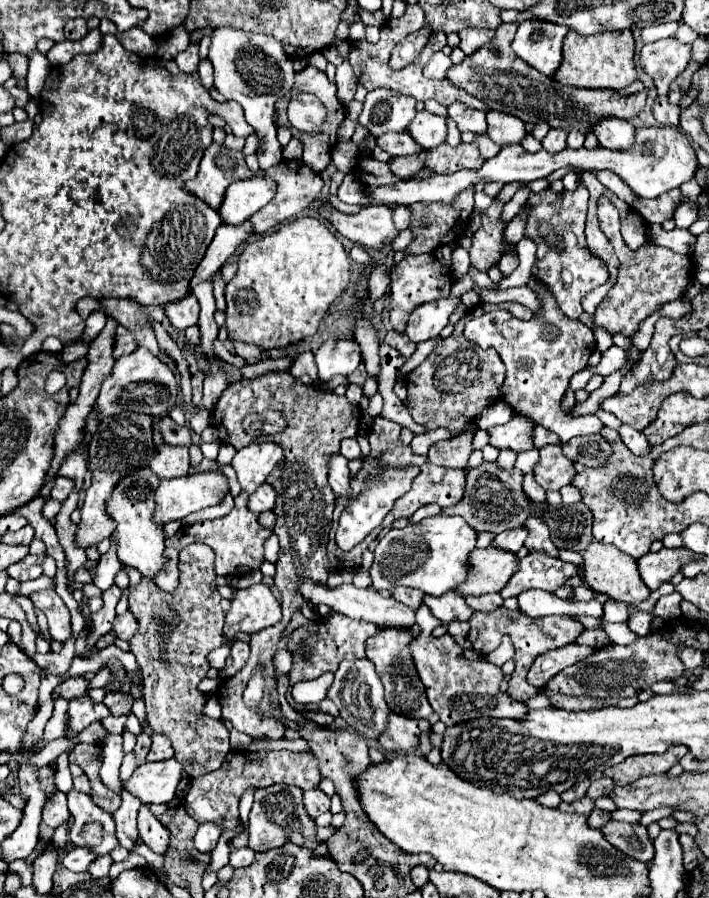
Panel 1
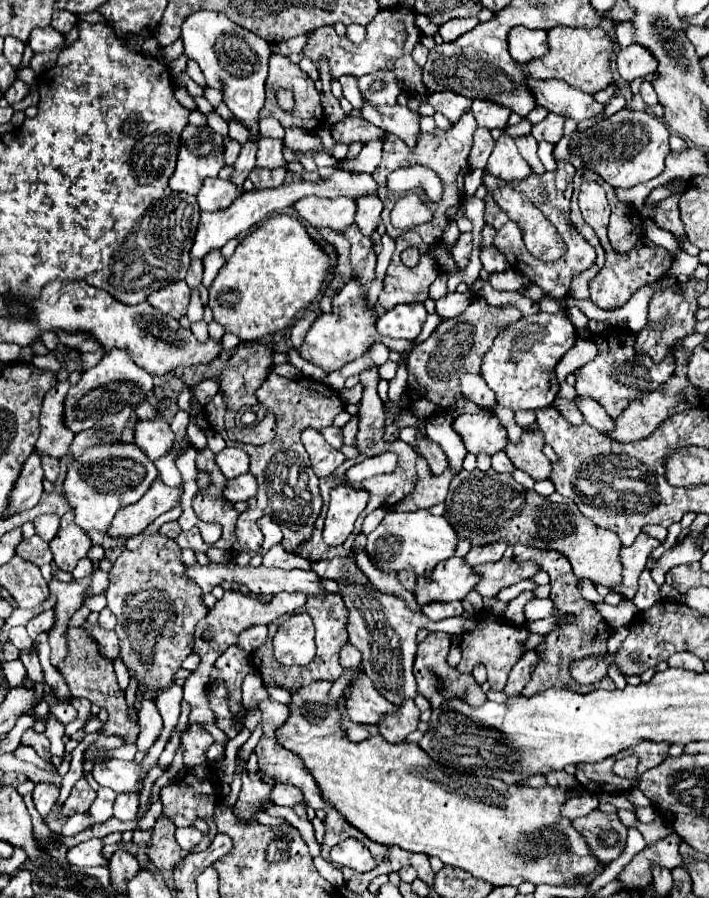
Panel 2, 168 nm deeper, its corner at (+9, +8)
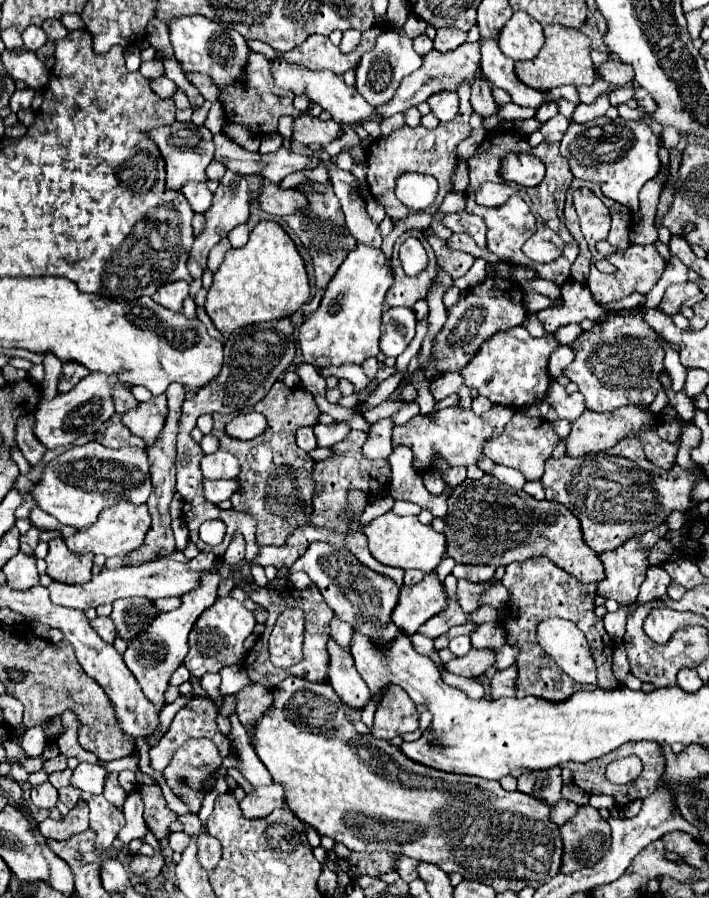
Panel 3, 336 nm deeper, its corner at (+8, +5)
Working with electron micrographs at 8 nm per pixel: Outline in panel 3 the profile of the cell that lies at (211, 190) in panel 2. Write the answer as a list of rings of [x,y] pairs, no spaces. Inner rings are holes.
[[[187,183],[187,185],[183,185],[181,193],[187,197],[187,201],[191,203],[195,213],[205,213],[211,207],[213,193],[207,189],[205,183]]]

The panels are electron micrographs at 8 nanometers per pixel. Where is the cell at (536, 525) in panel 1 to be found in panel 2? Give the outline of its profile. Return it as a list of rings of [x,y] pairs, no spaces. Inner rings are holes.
[[[516,544],[514,546],[514,560],[518,564],[526,562],[526,560],[532,560],[540,570],[548,572],[550,586],[552,586],[550,600],[554,602],[554,606],[558,610],[558,616],[564,618],[564,616],[570,614],[574,618],[572,622],[562,620],[560,626],[556,630],[552,630],[550,634],[546,634],[544,640],[534,648],[536,654],[538,654],[538,664],[534,668],[534,672],[532,672],[530,682],[524,686],[522,694],[530,696],[530,694],[536,694],[536,692],[542,692],[542,690],[548,690],[548,688],[568,688],[568,690],[574,690],[574,692],[590,692],[594,688],[614,690],[616,686],[614,686],[614,682],[610,678],[602,678],[598,684],[578,684],[568,672],[568,666],[570,666],[570,660],[572,660],[572,652],[574,654],[578,652],[578,656],[604,656],[606,654],[608,636],[598,636],[598,628],[604,626],[604,618],[600,616],[600,612],[594,608],[592,602],[582,598],[582,594],[578,590],[580,580],[572,574],[570,562],[566,562],[566,556],[558,554],[556,550],[538,550],[538,548]]]

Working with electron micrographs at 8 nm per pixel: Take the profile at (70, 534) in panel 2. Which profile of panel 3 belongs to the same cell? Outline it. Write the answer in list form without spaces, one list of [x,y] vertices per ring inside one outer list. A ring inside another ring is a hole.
[[[53,537],[49,541],[49,553],[45,557],[47,573],[61,583],[87,583],[91,579],[93,555],[75,557],[65,545],[63,537]]]

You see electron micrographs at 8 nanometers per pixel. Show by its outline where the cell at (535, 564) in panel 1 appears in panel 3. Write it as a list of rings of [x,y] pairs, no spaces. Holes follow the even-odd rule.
[[[459,579],[457,581],[457,597],[459,597],[459,605],[463,607],[465,613],[471,613],[475,609],[479,609],[479,603],[481,603],[481,595],[491,587],[495,585],[497,581],[491,579],[491,581],[479,581],[479,585],[475,583],[469,583],[469,581],[463,581]]]

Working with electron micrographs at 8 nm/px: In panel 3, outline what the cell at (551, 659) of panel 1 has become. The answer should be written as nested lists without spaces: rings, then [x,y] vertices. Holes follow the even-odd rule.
[[[511,665],[503,671],[497,671],[491,679],[491,699],[501,697],[515,697],[515,677],[517,677],[517,665]]]

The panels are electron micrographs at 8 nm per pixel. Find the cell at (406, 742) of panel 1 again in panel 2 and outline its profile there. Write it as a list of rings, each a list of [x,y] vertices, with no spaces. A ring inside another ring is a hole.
[[[362,672],[348,688],[348,692],[344,696],[344,708],[352,722],[378,724],[378,718],[382,718],[382,714],[388,714],[390,710],[394,710],[394,704],[386,702],[386,698],[382,698],[378,694],[378,690],[370,682],[370,678]]]

